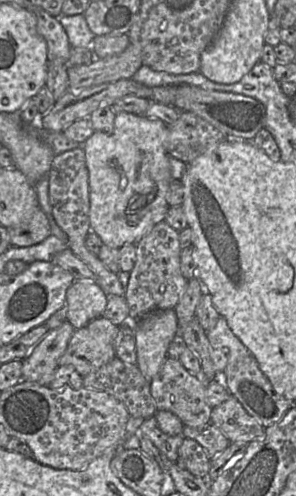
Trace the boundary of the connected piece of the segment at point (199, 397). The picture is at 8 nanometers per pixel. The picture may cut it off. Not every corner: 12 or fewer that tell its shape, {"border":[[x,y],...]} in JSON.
{"border":[[167,357],[150,382],[157,410],[211,423],[206,382]]}

